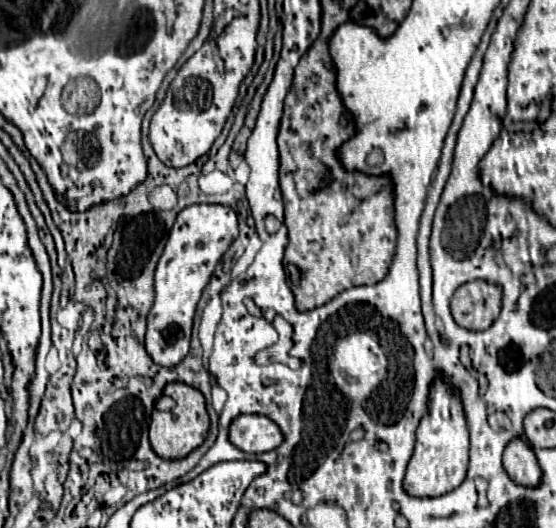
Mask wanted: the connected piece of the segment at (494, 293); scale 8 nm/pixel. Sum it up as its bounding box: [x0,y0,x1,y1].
[450,280,502,330]

